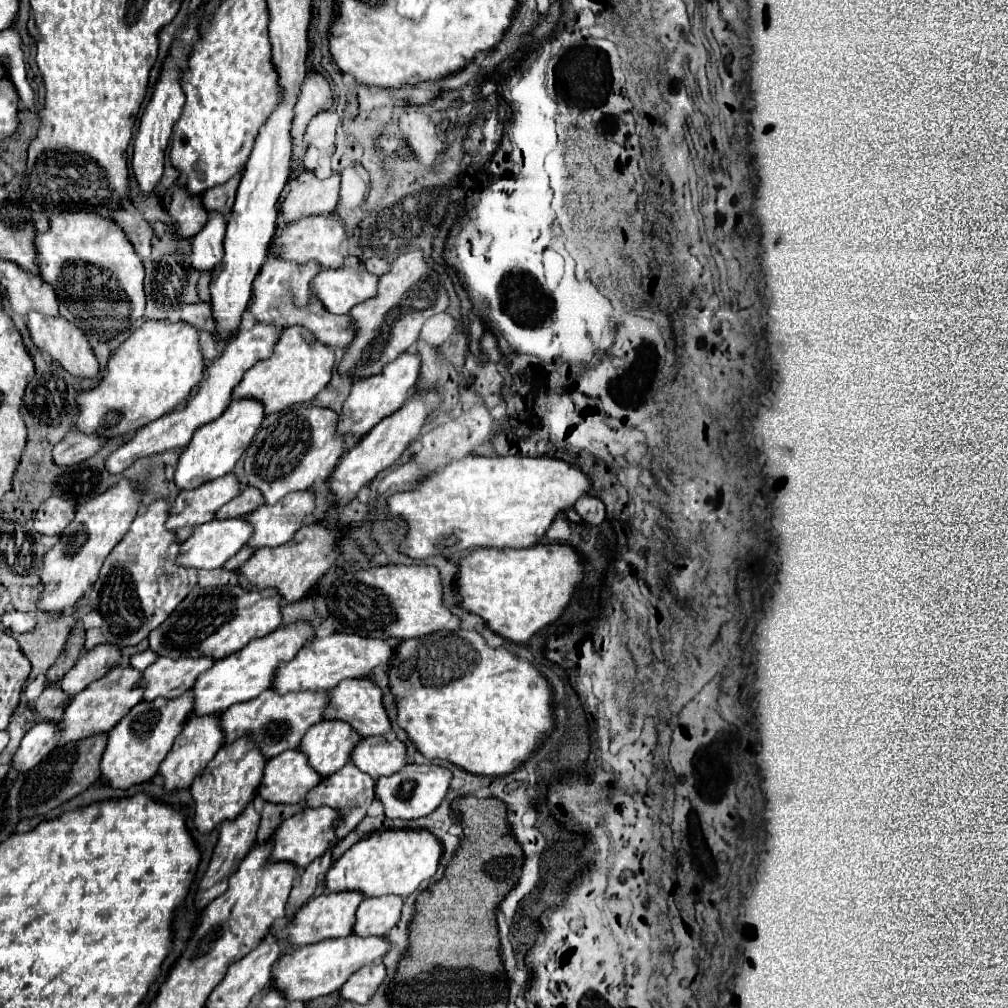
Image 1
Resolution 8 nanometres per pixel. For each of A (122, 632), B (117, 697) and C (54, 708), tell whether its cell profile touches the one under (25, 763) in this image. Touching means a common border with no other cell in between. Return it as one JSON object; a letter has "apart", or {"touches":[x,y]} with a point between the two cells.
{"A":"apart","B":{"touches":[58,734]},"C":{"touches":[46,721]}}

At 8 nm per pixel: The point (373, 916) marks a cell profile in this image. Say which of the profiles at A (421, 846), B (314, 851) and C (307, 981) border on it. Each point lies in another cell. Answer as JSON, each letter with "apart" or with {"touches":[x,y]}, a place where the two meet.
{"A":{"touches":[384,895]},"B":"apart","C":{"touches":[367,936]}}

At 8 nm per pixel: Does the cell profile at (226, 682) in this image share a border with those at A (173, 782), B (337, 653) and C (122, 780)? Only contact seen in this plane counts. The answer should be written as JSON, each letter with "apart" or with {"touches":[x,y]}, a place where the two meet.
{"A":{"touches":[205,716]},"B":{"touches":[289,660]},"C":{"touches":[192,702]}}

